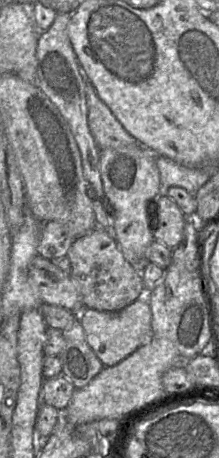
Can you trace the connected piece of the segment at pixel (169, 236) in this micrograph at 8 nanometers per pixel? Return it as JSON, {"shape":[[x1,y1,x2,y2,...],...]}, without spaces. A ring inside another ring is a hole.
{"shape":[[162,194,157,201,155,200,152,203,151,206,153,208,152,210,154,210,154,213,157,212,156,219,154,219,153,213,154,221,151,222,152,228,155,228,155,230,151,232,153,234,154,240,163,243,170,249,176,248,183,238,184,225,187,216,183,214,179,206,173,200,165,194]]}

